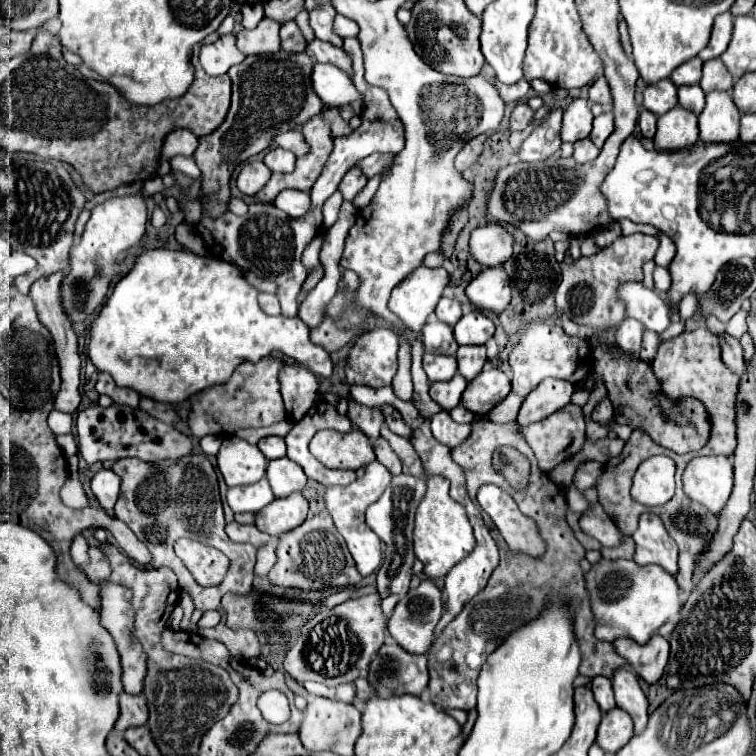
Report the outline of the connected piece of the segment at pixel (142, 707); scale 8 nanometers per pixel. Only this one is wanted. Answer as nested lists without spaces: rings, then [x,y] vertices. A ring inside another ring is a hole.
[[[120,692],[120,718],[116,720],[114,730],[126,732],[132,726],[144,726],[148,722],[148,708],[144,694],[132,696],[128,692]]]

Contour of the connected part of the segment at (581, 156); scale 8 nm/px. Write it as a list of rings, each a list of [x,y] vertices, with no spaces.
[[[584,138],[584,140],[578,140],[574,144],[572,158],[578,160],[580,164],[584,164],[584,162],[592,162],[598,154],[600,154],[600,150],[596,150],[596,146],[590,142],[590,138]]]

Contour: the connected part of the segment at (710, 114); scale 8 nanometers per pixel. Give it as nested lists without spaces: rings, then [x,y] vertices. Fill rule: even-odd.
[[[728,92],[706,94],[706,106],[698,116],[700,140],[706,144],[726,144],[738,140],[740,112]]]

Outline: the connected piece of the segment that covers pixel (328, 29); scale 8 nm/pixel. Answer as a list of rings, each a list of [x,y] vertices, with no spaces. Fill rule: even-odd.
[[[320,4],[314,10],[310,10],[310,26],[312,26],[316,38],[343,48],[343,38],[340,38],[332,28],[332,22],[334,22],[336,15],[337,12],[332,8],[332,4]]]

